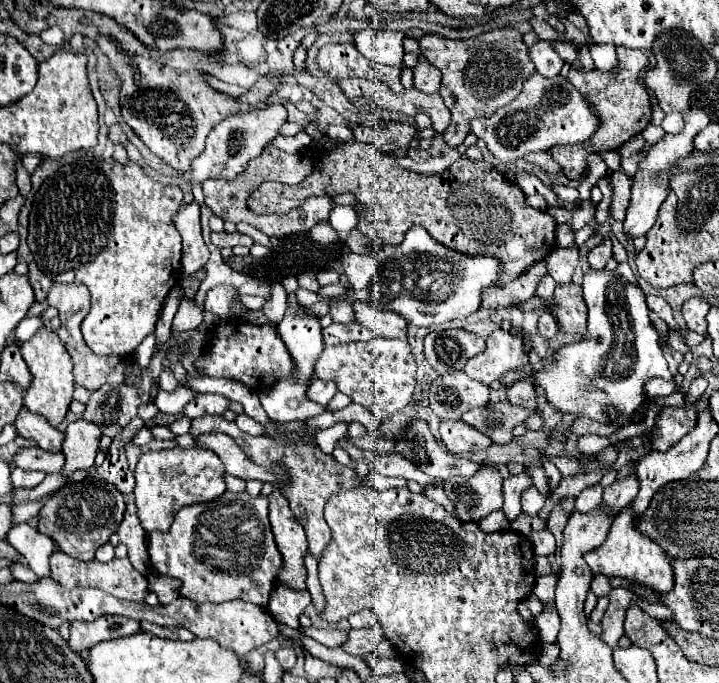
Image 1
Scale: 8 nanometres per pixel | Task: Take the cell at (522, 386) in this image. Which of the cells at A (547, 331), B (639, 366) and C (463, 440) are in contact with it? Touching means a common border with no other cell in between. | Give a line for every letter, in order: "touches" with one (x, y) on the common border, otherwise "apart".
A: apart
B: touches (533, 384)
C: apart

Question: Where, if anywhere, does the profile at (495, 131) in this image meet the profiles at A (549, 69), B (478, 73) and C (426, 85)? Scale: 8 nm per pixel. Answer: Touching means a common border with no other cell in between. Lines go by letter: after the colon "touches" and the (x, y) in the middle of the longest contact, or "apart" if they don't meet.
A: touches (546, 77)
B: touches (502, 106)
C: apart

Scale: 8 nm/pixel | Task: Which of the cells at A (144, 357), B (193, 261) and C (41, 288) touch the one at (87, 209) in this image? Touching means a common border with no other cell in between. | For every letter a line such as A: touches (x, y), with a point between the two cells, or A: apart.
A: touches (140, 342)
B: touches (180, 237)
C: touches (42, 271)

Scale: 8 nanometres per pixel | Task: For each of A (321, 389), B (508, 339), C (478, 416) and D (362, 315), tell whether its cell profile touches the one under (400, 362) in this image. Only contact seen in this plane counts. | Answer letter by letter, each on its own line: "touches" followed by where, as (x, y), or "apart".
A: touches (328, 380)
B: apart
C: apart
D: touches (392, 338)

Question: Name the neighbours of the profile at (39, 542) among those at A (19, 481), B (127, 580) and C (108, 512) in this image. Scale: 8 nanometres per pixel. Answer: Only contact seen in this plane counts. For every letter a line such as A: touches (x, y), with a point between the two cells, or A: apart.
A: apart
B: touches (49, 562)
C: touches (48, 537)

